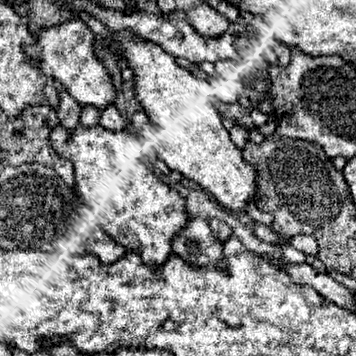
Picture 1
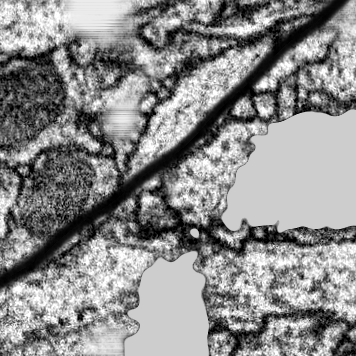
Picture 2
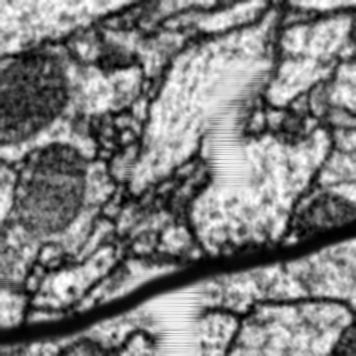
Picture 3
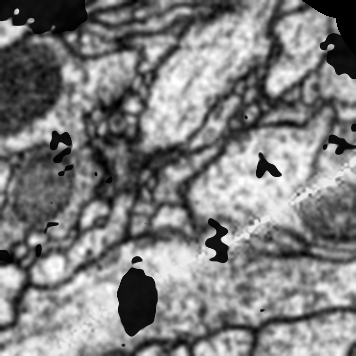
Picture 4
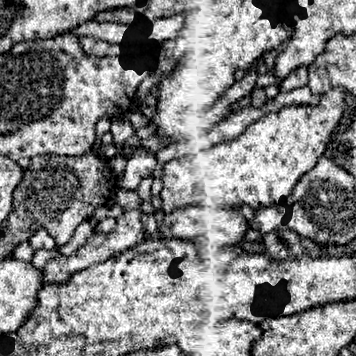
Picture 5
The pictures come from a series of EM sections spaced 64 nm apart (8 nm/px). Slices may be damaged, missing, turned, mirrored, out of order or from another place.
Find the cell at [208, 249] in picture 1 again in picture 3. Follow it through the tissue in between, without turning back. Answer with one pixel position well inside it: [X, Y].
[175, 240]

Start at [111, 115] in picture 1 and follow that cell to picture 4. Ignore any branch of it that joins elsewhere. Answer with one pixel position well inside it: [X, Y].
[252, 114]

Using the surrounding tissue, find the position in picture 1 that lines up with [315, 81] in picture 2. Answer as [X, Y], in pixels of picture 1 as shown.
[38, 85]

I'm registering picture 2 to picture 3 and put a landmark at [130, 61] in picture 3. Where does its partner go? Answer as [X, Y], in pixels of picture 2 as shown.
[135, 64]

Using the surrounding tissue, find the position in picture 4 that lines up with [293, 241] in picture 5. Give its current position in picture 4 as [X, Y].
[298, 245]

